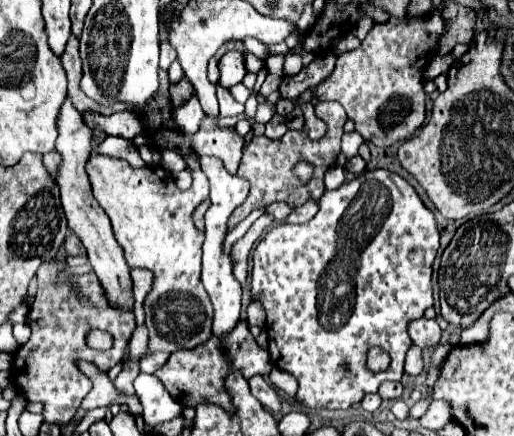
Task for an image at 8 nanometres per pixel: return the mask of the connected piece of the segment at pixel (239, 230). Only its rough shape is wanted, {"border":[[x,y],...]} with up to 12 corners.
{"border":[[266,207],[252,211],[244,221],[240,221],[230,233],[226,251],[236,239],[240,239],[250,225],[266,213]]}

